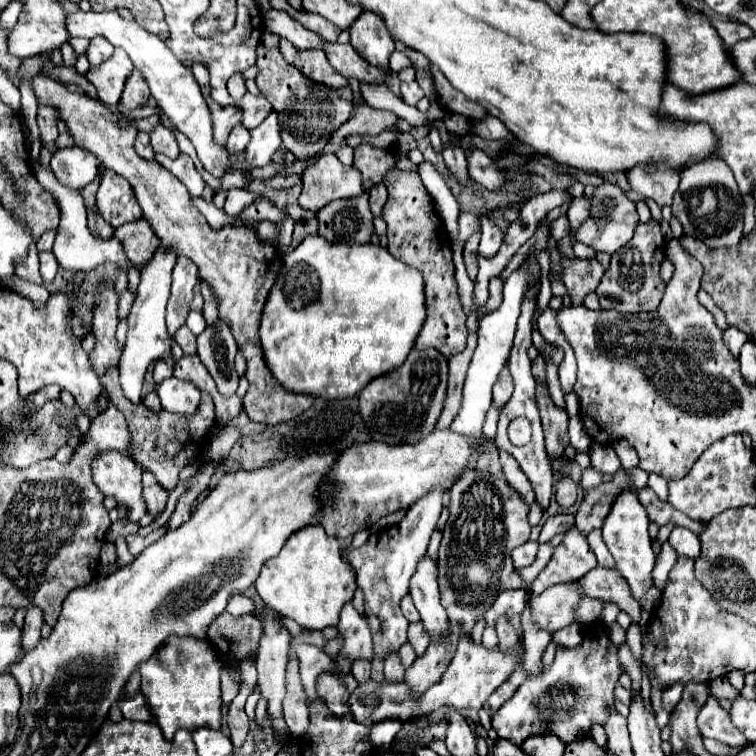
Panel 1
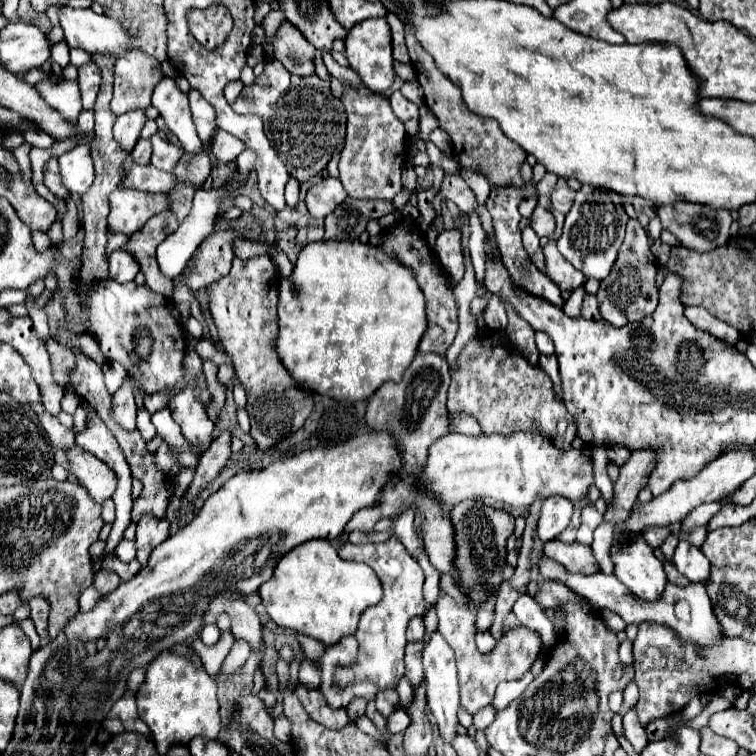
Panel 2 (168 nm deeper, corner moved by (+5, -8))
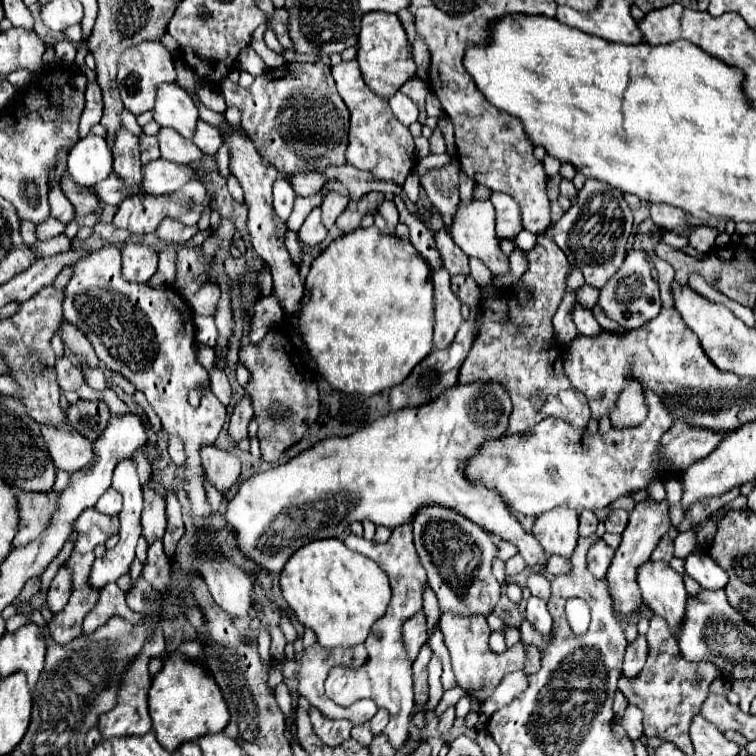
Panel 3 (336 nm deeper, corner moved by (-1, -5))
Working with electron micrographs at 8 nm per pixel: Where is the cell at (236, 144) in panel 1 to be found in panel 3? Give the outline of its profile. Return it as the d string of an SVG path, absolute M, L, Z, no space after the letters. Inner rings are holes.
M199 120L199 122L197 122L197 134L195 134L193 142L195 142L205 154L215 156L217 150L219 150L219 146L221 146L221 134L219 134L219 130L217 130L215 126Z

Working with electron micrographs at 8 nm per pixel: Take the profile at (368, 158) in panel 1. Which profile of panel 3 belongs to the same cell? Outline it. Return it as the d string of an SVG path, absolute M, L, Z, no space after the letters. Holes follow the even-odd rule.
M355 60L341 62L331 68L333 78L337 82L339 96L347 104L350 114L349 122L349 146L347 146L347 164L371 172L375 178L397 182L399 186L405 182L405 178L411 174L415 164L415 146L413 136L407 126L401 126L401 122L393 116L389 108L389 100L373 94L367 84L361 78L359 64Z

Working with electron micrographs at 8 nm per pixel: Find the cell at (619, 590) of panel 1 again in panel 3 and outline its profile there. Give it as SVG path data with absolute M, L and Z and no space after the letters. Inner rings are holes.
M531 574L529 580L527 580L527 588L531 590L533 596L539 596L543 600L549 600L551 598L551 586L549 586L549 580L541 574Z

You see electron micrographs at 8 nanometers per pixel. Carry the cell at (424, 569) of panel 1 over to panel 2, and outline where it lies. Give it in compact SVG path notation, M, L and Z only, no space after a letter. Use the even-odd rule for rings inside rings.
M435 631L429 643L425 643L423 651L423 665L425 665L425 685L427 685L427 705L437 719L437 727L441 737L447 743L453 743L457 737L457 709L459 709L459 687L457 687L457 667L453 649L445 643L445 639Z

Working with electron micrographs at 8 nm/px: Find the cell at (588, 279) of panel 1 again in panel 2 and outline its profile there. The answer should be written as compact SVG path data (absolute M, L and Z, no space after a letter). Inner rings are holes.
M585 295L585 303L581 307L581 317L583 319L593 319L593 321L599 321L601 319L599 305L597 305L597 299L593 295Z

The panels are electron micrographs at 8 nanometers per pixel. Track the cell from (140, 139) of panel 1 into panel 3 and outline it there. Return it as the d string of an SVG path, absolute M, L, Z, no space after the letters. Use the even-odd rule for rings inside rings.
M143 134L139 138L139 146L141 146L141 162L143 164L149 164L149 162L153 162L153 160L159 158L159 142L157 142L157 136Z

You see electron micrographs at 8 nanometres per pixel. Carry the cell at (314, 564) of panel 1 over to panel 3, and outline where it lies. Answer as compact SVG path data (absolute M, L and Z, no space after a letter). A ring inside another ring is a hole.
M339 538L315 540L297 550L285 564L279 586L293 616L315 630L323 648L361 644L391 598L387 574L373 560L351 552Z

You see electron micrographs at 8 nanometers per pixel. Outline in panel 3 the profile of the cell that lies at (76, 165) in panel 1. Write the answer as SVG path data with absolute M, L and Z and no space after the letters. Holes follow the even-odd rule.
M89 134L81 138L69 152L69 176L85 188L93 188L97 182L109 176L113 170L113 156L103 136Z

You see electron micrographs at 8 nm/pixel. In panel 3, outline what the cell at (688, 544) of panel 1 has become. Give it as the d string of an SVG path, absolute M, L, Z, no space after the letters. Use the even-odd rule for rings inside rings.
M697 548L693 550L687 558L685 558L685 572L697 580L703 588L725 588L725 582L727 582L727 574L721 570L721 566L717 562L713 562L713 558Z

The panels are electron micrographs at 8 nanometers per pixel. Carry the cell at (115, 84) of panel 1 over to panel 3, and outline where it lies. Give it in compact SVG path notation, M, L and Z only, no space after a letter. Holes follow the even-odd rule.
M141 42L137 46L131 46L125 50L119 62L119 72L117 72L117 84L121 92L121 100L129 112L135 116L153 110L155 106L155 92L157 86L163 82L175 82L175 64L171 64L171 54L165 50L161 42Z

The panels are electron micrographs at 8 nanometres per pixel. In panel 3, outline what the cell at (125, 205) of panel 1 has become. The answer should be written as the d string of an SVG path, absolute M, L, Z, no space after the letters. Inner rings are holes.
M189 182L187 186L183 186L181 190L173 192L173 194L161 194L161 196L151 196L151 194L135 194L135 196L129 196L125 198L119 206L117 206L117 212L113 216L113 224L117 228L125 228L125 230L131 230L133 234L137 236L143 236L143 234L149 234L153 232L159 222L163 218L177 218L179 222L183 224L197 224L199 220L199 214L203 212L203 206L207 202L211 202L213 194L211 190L207 190L205 186L201 186L201 182Z

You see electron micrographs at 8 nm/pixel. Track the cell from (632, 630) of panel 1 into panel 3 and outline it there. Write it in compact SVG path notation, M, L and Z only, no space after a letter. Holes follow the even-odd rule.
M629 704L623 718L621 718L621 724L623 728L627 730L629 738L635 740L635 738L641 738L643 736L643 726L641 726L641 718L643 718L643 712L637 710L635 704Z

